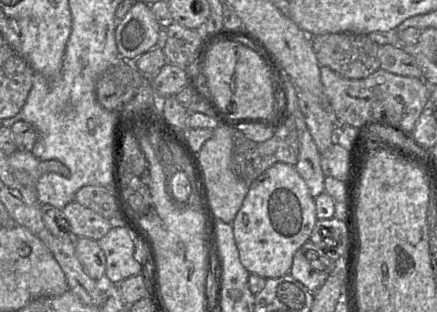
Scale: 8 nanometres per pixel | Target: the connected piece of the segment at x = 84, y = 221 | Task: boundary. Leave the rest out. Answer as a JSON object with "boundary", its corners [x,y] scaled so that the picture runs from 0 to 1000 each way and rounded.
{"boundary":[[[172,641],[156,651],[142,670],[142,689],[153,708],[156,731],[169,763],[195,760],[224,772],[249,744],[249,737],[261,724],[261,715],[270,715],[249,708],[208,670],[176,651]]]}

